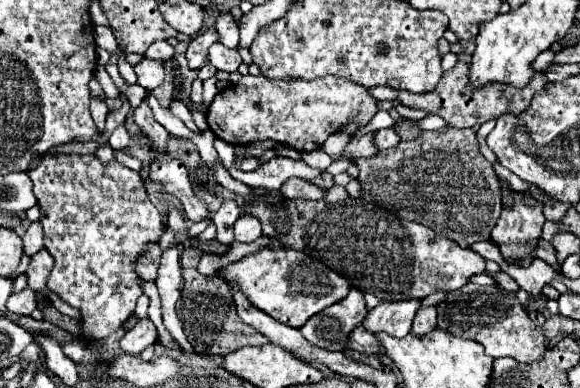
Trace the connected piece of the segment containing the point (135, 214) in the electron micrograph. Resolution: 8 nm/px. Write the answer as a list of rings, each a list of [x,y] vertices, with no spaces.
[[[48,153],[28,171],[34,183],[34,195],[40,207],[40,225],[44,227],[44,247],[54,257],[54,269],[48,275],[48,289],[72,307],[82,311],[82,327],[90,339],[106,339],[118,331],[132,315],[142,295],[142,279],[134,271],[136,261],[146,253],[150,243],[158,243],[166,225],[158,209],[150,203],[140,173],[124,167],[116,159],[102,163],[96,153]]]

